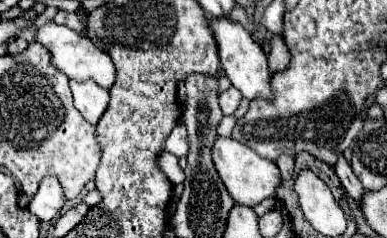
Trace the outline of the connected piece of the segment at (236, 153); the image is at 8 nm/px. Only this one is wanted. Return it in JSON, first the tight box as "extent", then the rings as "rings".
{"extent":[212,137,282,207],"rings":[[[218,137],[216,145],[212,149],[212,157],[214,157],[214,165],[216,171],[220,175],[220,179],[224,181],[226,189],[230,191],[230,195],[234,197],[234,201],[238,205],[248,205],[254,207],[258,203],[262,203],[268,197],[276,195],[276,189],[282,185],[282,177],[278,173],[278,165],[270,159],[258,157],[258,153],[254,153],[250,147],[242,145],[236,139],[226,139],[226,137]]]}

